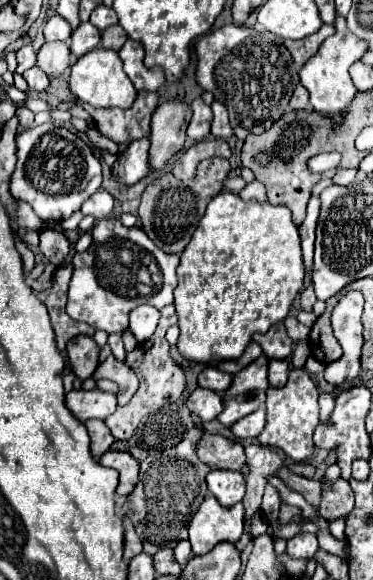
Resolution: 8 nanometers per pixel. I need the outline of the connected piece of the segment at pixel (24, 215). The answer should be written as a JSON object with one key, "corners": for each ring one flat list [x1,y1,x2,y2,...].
{"corners":[[19,201,17,225,19,225,19,227,27,227,27,229,31,229,31,231,39,231,39,225,43,225,43,221,39,221,39,217,35,217,31,205,27,205,25,201]]}

